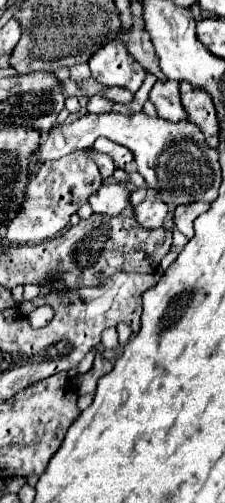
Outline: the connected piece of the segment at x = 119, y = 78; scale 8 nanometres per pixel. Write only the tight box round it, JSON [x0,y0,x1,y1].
[88,39,146,93]

